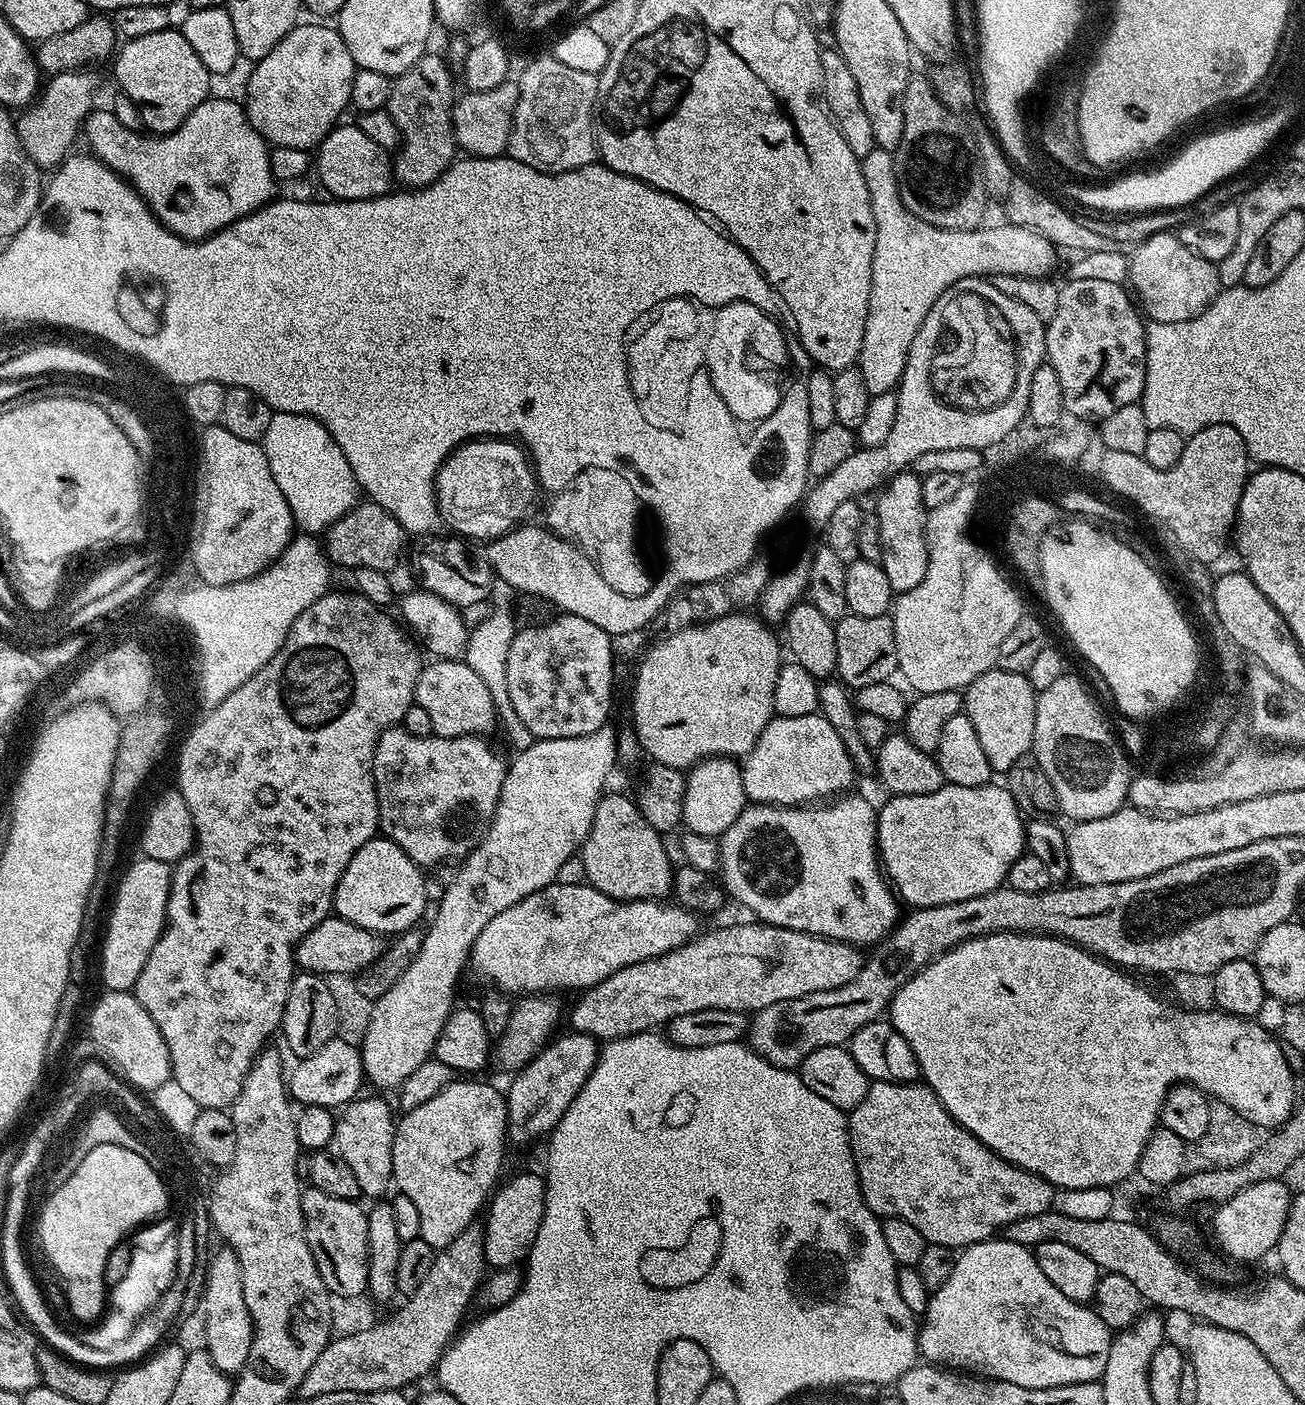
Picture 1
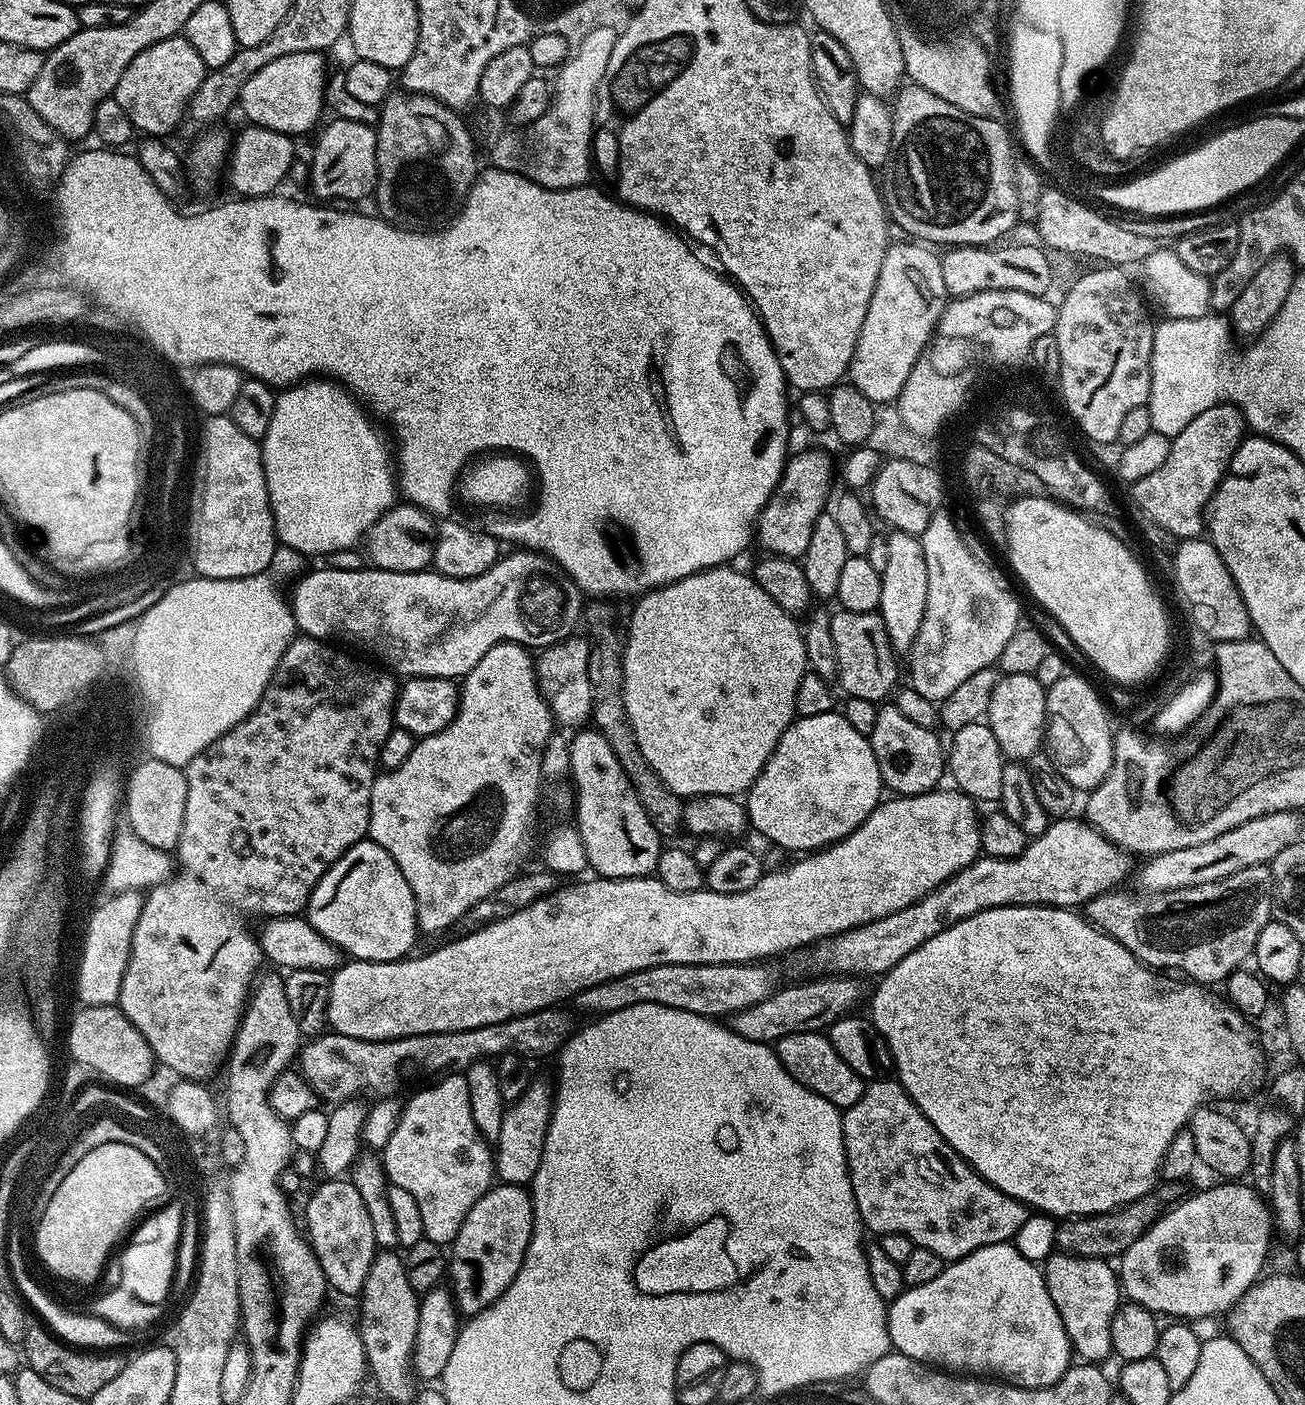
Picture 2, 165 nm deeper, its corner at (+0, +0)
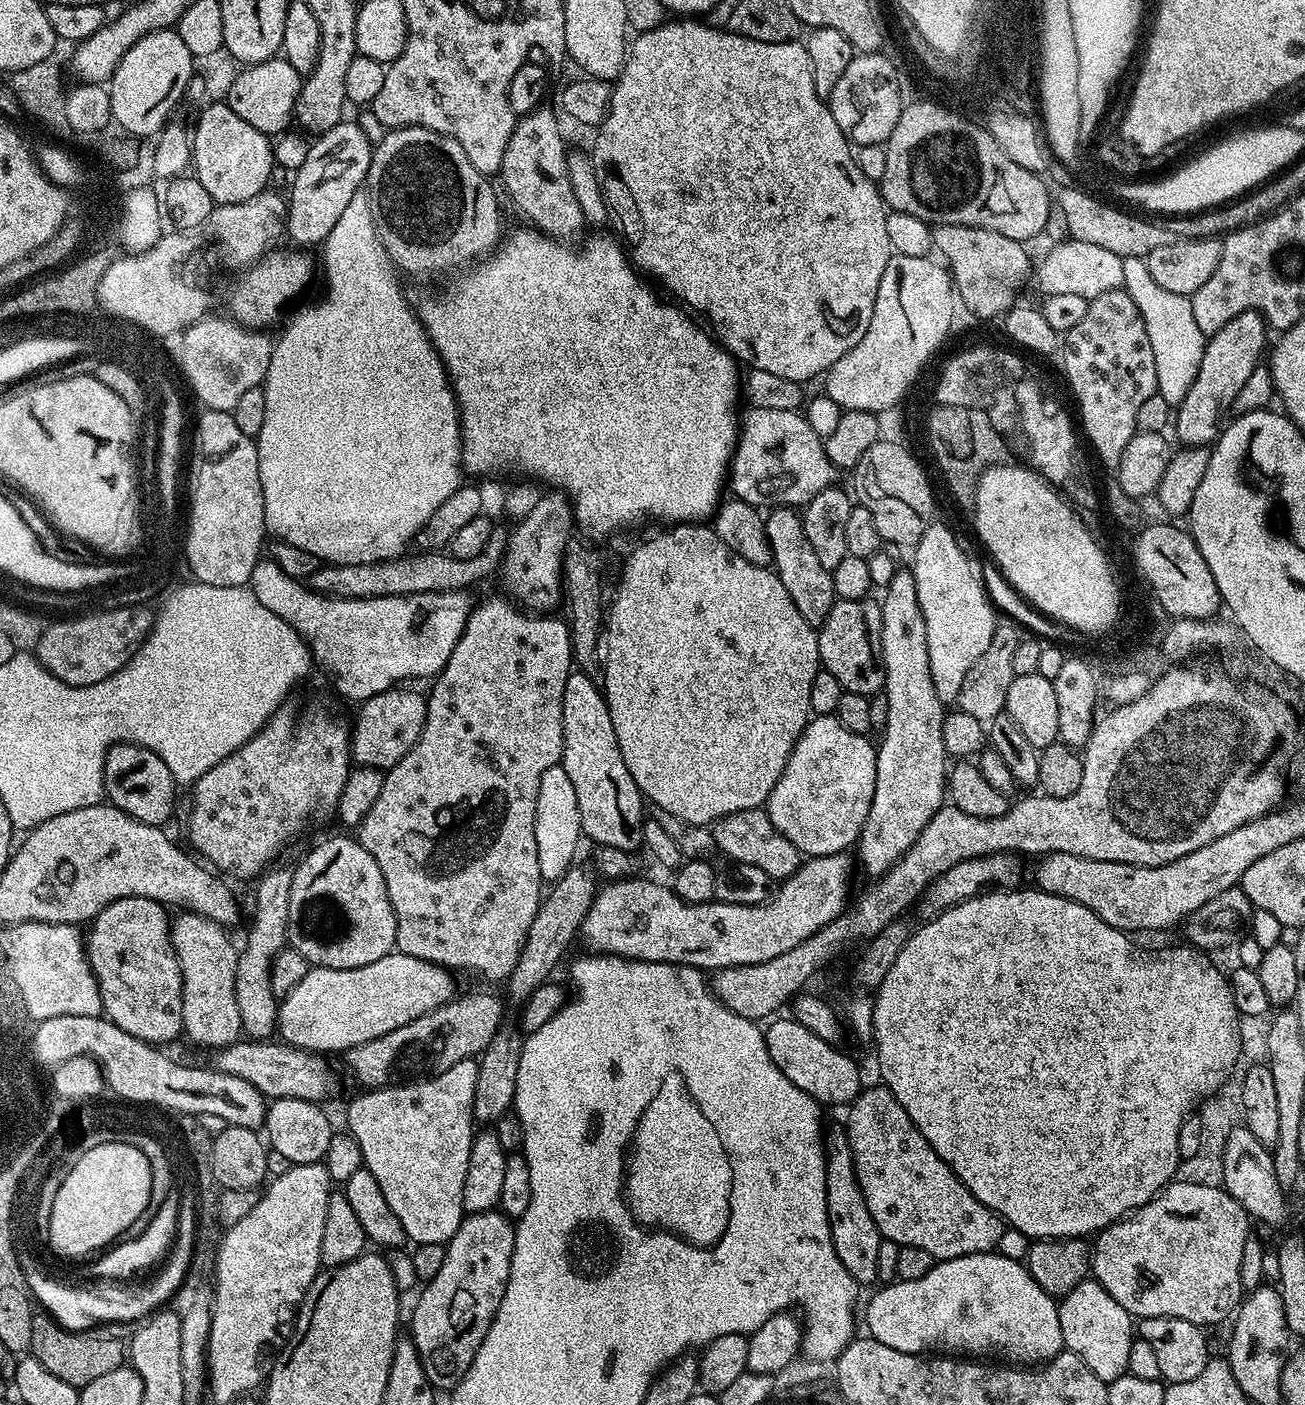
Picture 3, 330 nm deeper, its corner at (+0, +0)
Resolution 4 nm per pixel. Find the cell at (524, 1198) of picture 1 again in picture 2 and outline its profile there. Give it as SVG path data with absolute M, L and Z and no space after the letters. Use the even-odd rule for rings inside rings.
M497 1183L470 1208L469 1214L466 1214L466 1218L463 1219L463 1224L450 1246L448 1267L448 1284L452 1299L456 1301L457 1309L465 1317L476 1316L482 1310L486 1310L486 1306L493 1304L506 1290L506 1286L514 1282L522 1266L522 1258L526 1258L526 1246L530 1246L533 1226L532 1198L529 1189L519 1184Z

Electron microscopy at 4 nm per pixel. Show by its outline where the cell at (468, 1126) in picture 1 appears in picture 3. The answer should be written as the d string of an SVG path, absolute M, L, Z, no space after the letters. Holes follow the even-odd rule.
M475 1059L454 1062L454 1066L445 1068L435 1073L437 1076L433 1080L424 1080L421 1084L400 1084L397 1088L393 1086L381 1086L371 1090L361 1091L361 1096L356 1096L348 1104L348 1125L347 1131L358 1142L362 1150L364 1159L363 1167L374 1174L378 1186L382 1189L382 1194L386 1197L386 1203L390 1205L390 1210L394 1210L394 1215L398 1222L402 1222L402 1230L405 1237L413 1245L418 1244L443 1244L446 1245L455 1231L458 1230L466 1215L462 1206L462 1186L466 1186L466 1166L470 1162L470 1146L474 1135L474 1117L472 1107L474 1106L474 1082L478 1082L478 1063Z

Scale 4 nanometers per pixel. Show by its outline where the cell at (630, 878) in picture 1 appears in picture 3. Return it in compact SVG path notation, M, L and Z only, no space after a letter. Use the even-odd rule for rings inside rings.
M573 670L566 678L564 705L562 706L564 723L564 759L562 767L566 770L568 784L574 786L574 798L578 798L580 826L585 837L593 840L593 845L605 844L618 850L636 852L644 843L644 822L646 819L646 801L641 796L622 754L618 750L618 738L614 738L614 722L610 722L608 703L604 701L601 685L585 672Z

